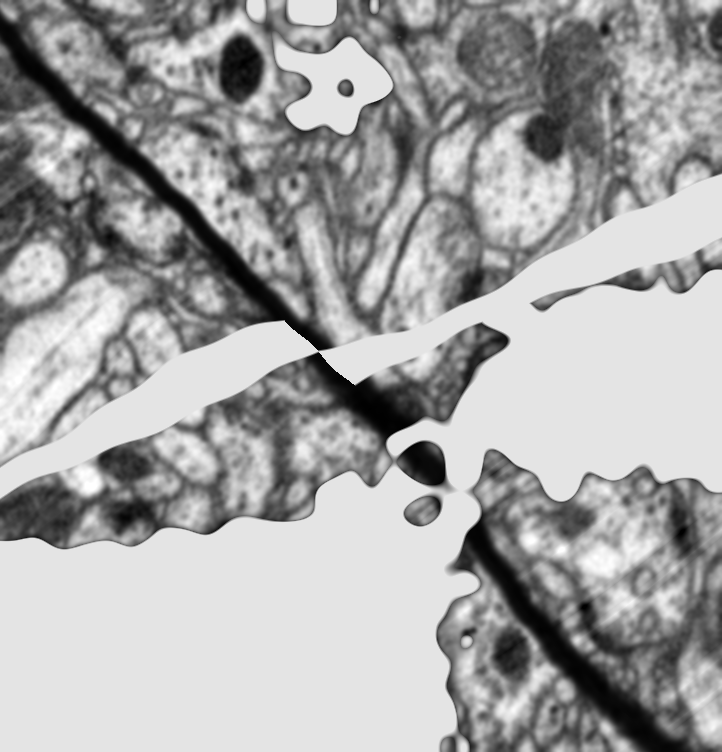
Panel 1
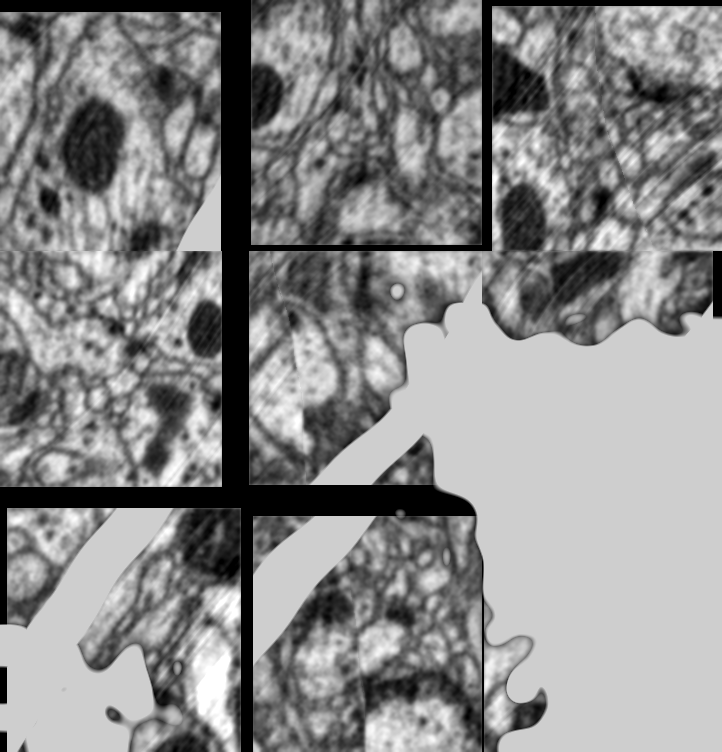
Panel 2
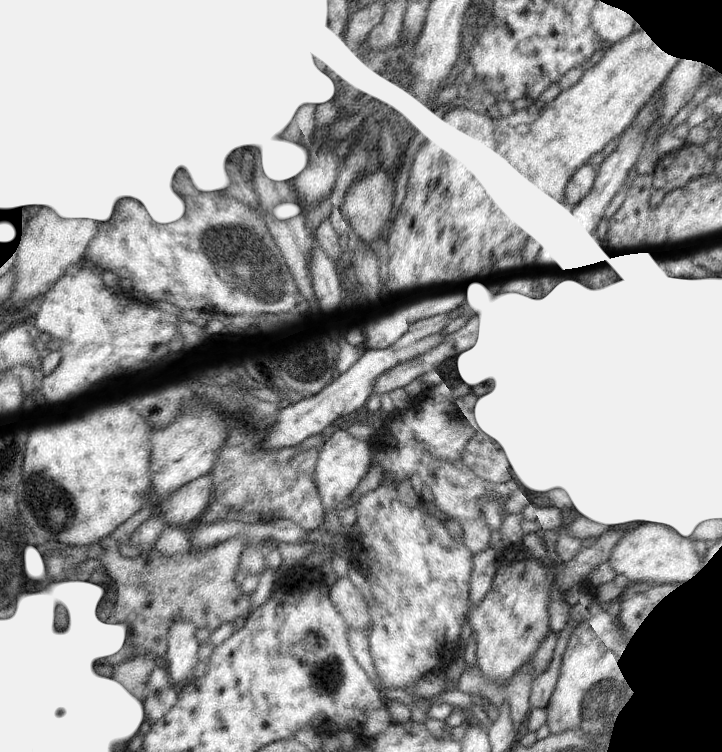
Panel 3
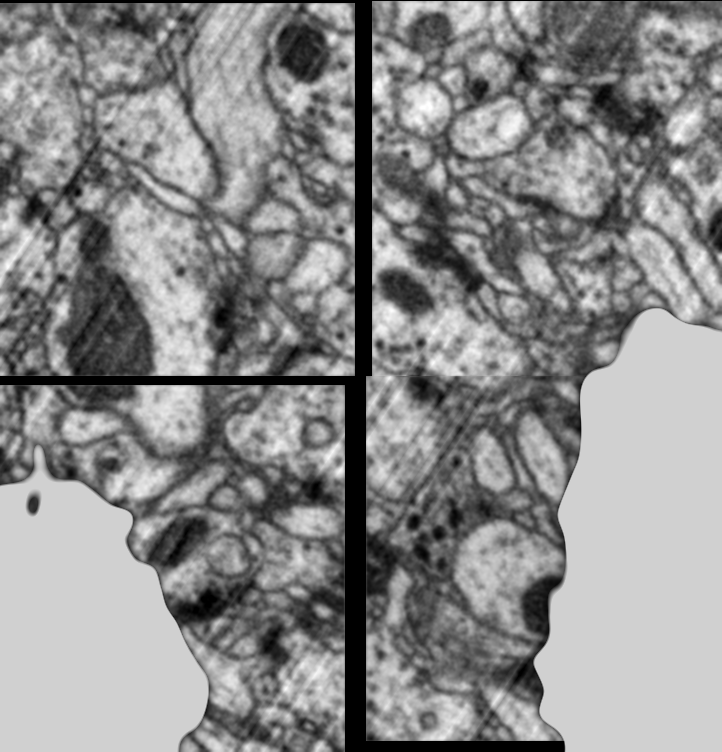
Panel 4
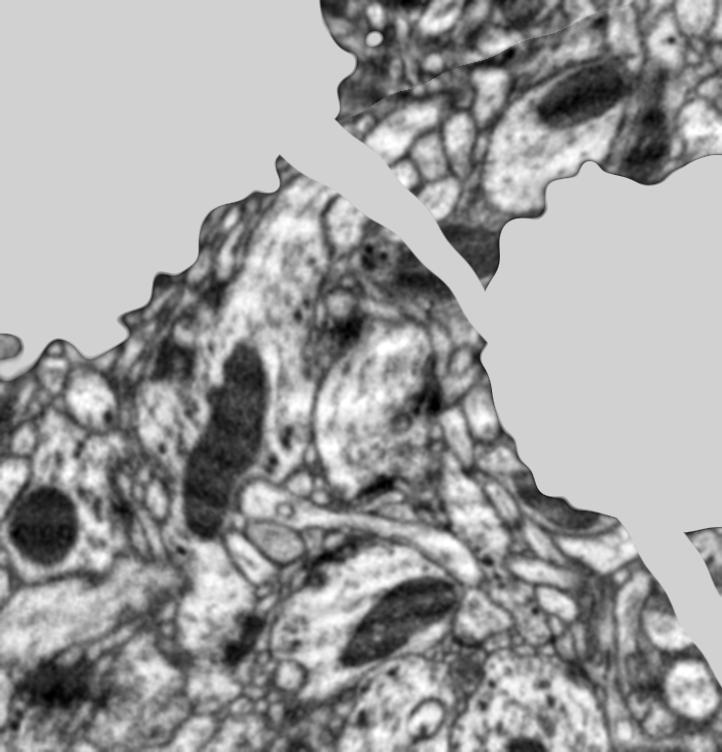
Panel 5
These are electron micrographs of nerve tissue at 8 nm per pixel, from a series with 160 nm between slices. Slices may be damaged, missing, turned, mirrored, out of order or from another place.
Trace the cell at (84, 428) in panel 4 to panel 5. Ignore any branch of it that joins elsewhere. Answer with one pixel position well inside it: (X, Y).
(264, 502)

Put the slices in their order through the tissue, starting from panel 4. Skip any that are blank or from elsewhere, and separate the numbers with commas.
4, 5, 3, 1, 2

